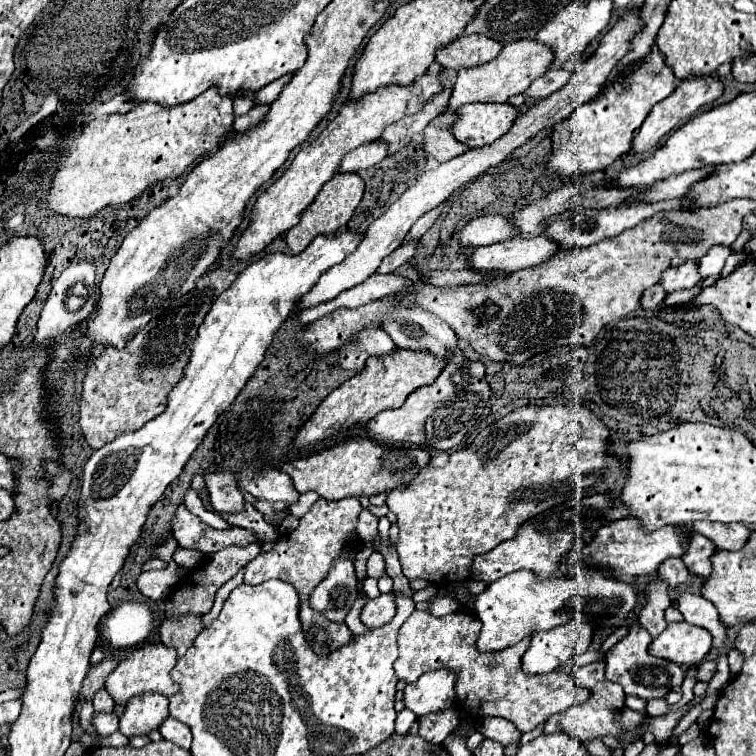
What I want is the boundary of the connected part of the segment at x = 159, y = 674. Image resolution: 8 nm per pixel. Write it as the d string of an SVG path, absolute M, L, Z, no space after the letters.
M144 644L130 652L128 658L124 658L114 672L106 678L106 692L114 698L116 704L126 706L130 698L142 696L146 692L156 692L162 696L172 696L178 692L176 684L170 680L170 670L176 666L176 650L164 646L164 644Z

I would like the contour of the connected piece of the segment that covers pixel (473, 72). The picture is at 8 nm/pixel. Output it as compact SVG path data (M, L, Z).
M518 40L518 42L508 42L500 56L488 64L482 64L480 68L466 68L460 70L454 82L454 92L450 96L448 108L434 118L434 126L442 130L450 130L454 122L458 120L458 108L464 104L472 102L508 102L514 94L522 94L536 78L544 76L552 62L552 50L548 46L540 46L536 40Z

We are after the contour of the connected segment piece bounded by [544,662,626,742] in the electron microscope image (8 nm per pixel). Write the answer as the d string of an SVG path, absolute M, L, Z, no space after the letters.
M594 662L594 664L588 664L588 666L580 666L580 668L572 668L570 676L584 684L588 690L590 690L590 698L578 706L570 706L566 708L564 712L556 714L556 716L550 716L544 724L544 734L554 734L554 732L564 732L564 734L570 734L574 736L576 740L580 742L588 742L592 738L604 738L604 736L614 736L618 738L620 732L624 730L622 722L620 722L620 714L624 710L624 690L620 688L620 684L614 684L610 682L606 676L604 676L604 668L606 664L604 662Z

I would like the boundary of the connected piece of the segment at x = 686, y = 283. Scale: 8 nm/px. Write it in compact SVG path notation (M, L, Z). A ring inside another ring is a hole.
M686 260L680 266L670 266L660 278L660 284L668 294L678 290L692 290L700 282L702 282L702 276L698 272L698 260Z

